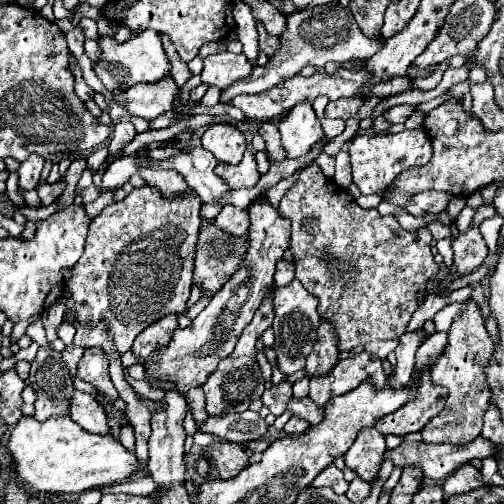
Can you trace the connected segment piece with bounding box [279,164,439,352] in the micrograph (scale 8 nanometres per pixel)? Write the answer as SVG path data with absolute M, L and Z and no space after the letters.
M317 164L299 172L295 184L281 198L279 214L291 222L295 278L307 292L319 298L319 314L337 328L341 352L349 352L373 340L391 340L405 332L411 314L417 310L417 292L425 292L427 284L439 272L431 254L431 234L427 228L405 232L399 228L395 216L381 216L375 208L359 208L355 198L331 178L323 176Z

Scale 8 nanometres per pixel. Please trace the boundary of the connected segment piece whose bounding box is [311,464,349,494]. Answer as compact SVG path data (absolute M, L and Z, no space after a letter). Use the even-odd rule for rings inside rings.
M331 464L329 468L325 468L325 470L311 482L311 486L315 486L315 488L327 486L327 488L331 488L331 490L337 492L337 494L345 494L345 488L349 486L349 482L343 478L343 472L341 472L335 464Z

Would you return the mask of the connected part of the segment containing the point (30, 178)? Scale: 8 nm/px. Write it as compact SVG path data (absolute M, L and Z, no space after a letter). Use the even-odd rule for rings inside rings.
M33 154L25 162L21 162L21 168L19 168L19 188L21 190L33 190L37 186L43 164L45 164L45 158L41 158L37 154Z

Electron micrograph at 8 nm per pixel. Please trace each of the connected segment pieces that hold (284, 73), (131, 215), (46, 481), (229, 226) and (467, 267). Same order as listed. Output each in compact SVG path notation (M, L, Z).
M327 4L327 6L313 6L307 10L299 10L287 16L287 30L281 36L281 46L279 50L269 58L269 62L265 64L265 68L257 66L253 70L253 76L243 78L233 82L229 88L221 90L221 102L223 104L231 104L231 100L239 94L261 94L271 90L273 86L277 86L279 82L299 74L305 66L313 66L313 68L323 68L327 62L337 62L337 64L345 64L353 58L371 58L377 48L381 48L381 44L385 44L385 40L373 40L367 38L357 22L353 20L353 14L349 12L349 8L345 6L337 6L337 4Z
M145 186L135 188L131 194L125 196L125 200L107 206L97 218L91 220L85 252L81 260L73 266L73 276L65 282L65 288L75 300L79 322L91 326L95 326L97 322L105 322L115 336L115 346L121 354L125 354L133 346L135 336L143 332L149 324L167 314L183 312L193 282L193 252L201 226L199 206L201 198L195 192L165 198L161 190Z
M23 416L9 440L9 450L15 458L15 466L17 466L17 478L33 492L49 492L49 494L81 494L93 488L103 488L109 484L117 484L123 482L125 478L141 472L141 462L135 456L135 452L125 450L125 446L113 438L111 434L91 434L85 432L77 422L71 420L71 416L51 416L45 422L37 422L33 416Z
M223 206L223 210L217 216L217 226L233 236L247 234L249 230L249 210L247 208L237 208L237 206Z
M471 226L467 232L459 232L451 240L451 246L453 246L453 264L461 276L477 270L487 256L487 244L479 228L475 226Z

